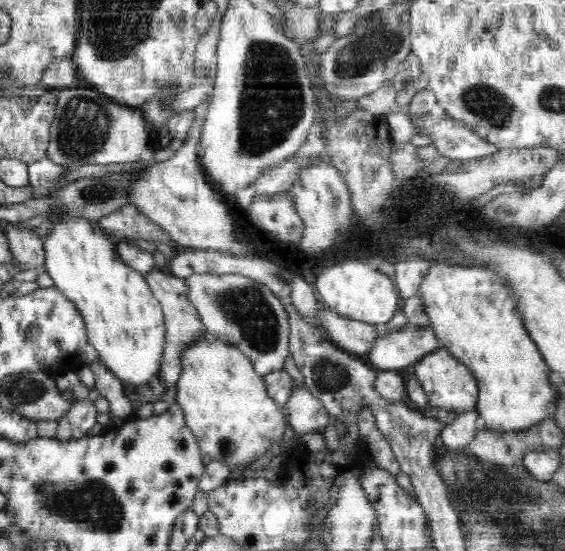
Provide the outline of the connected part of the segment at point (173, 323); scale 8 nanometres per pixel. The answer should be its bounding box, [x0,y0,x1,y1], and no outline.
[144,268,213,390]

